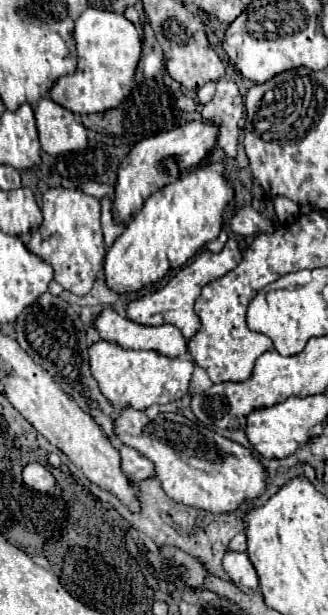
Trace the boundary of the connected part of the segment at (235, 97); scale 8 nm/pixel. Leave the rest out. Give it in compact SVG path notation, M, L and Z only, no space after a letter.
M218 83L216 95L210 103L202 107L202 119L218 127L218 139L216 145L226 151L226 155L236 157L236 145L238 145L238 119L244 113L244 103L240 89L230 83L224 83L224 87Z

